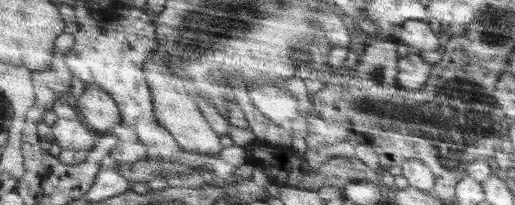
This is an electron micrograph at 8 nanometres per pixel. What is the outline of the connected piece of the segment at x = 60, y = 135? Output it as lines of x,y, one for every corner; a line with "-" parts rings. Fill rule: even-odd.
58,119
54,124
57,143
64,149
87,150
91,152
97,146
99,134
91,132
85,120

